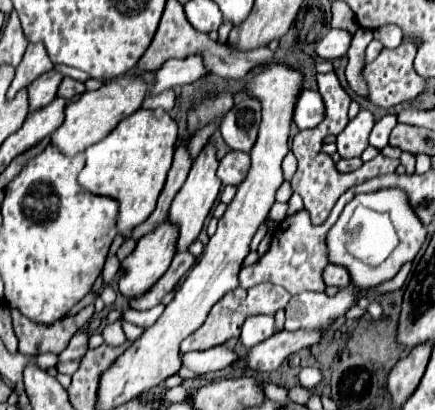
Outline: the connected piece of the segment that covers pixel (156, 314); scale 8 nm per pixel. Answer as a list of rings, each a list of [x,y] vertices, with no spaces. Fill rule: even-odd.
[[[159,304],[146,311],[129,309],[122,314],[122,320],[128,320],[128,322],[135,324],[136,326],[147,328],[152,326],[152,324],[157,321],[164,309],[165,306],[162,304]]]

